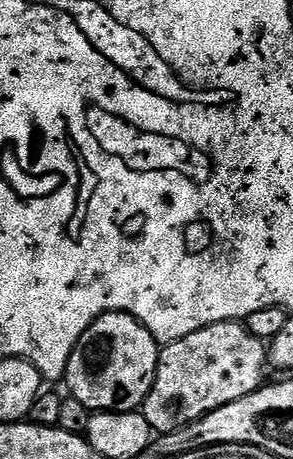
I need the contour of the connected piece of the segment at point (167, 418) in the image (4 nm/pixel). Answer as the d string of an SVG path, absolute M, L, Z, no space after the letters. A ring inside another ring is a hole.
M244 322L213 323L201 331L193 331L193 335L185 335L185 339L177 339L160 348L155 382L143 401L141 412L145 419L149 419L156 434L172 433L209 415L209 411L217 411L217 407L225 407L225 403L233 403L262 389L265 384L263 376L266 373L269 373L268 346L261 339L257 339L257 335L249 332Z

